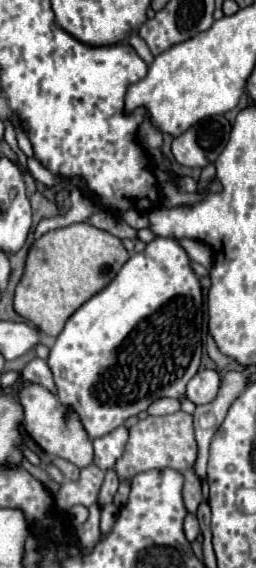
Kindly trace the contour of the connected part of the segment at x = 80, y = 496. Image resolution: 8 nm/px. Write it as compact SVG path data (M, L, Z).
M94 464L82 468L78 482L64 482L60 492L54 496L54 504L58 510L68 512L72 506L80 504L90 508L96 502L96 494L100 492L104 474L96 470Z

